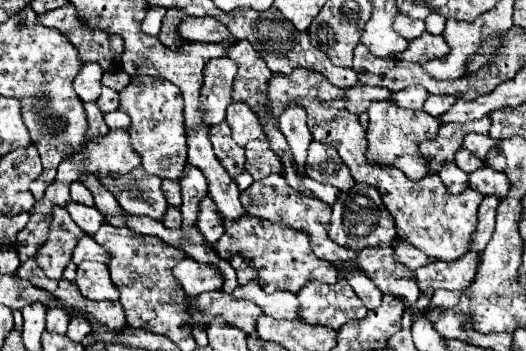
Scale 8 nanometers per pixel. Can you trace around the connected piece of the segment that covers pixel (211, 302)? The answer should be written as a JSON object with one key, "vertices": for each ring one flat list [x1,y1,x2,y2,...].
{"vertices":[[208,291,198,295,198,303,192,303,192,321,204,321,204,327,214,317,224,317,230,325,252,335,256,331,258,315,264,315,250,299,234,299,224,291]]}

